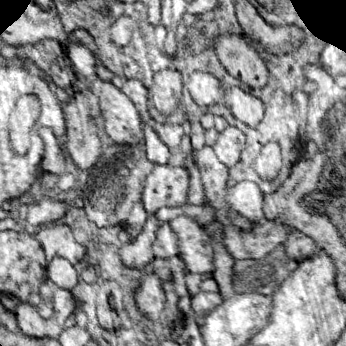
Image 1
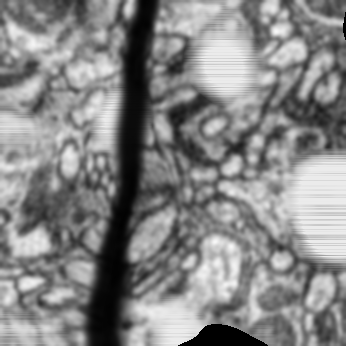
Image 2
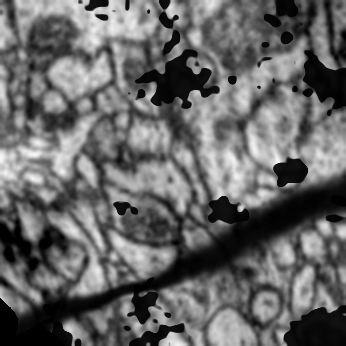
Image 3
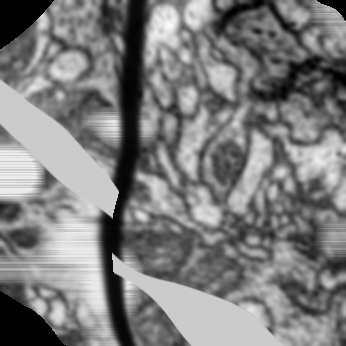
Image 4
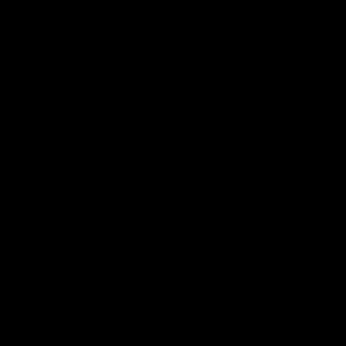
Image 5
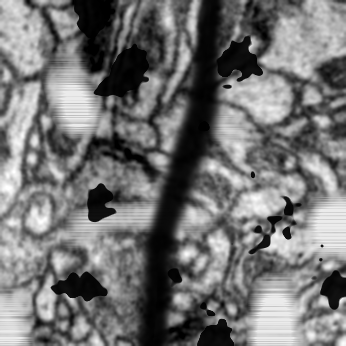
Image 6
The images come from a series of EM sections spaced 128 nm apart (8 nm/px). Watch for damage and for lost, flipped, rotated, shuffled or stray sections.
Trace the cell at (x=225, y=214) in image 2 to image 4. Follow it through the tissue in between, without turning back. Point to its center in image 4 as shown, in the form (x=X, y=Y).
(x=311, y=114)

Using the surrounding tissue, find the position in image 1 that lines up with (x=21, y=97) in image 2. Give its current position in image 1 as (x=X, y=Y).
(x=317, y=110)

